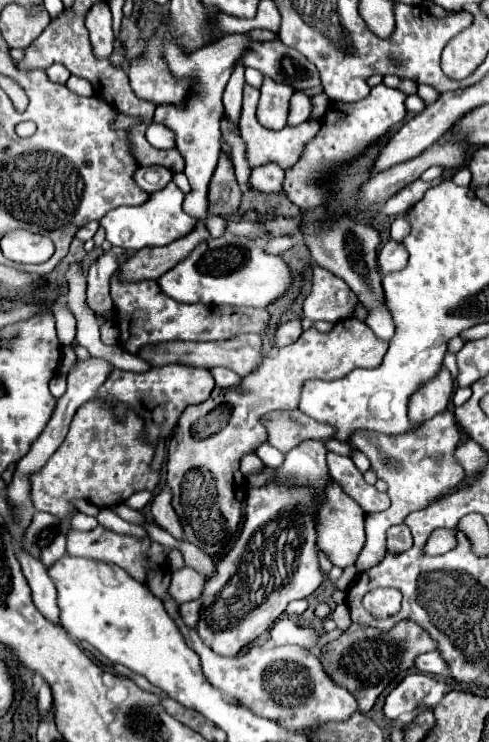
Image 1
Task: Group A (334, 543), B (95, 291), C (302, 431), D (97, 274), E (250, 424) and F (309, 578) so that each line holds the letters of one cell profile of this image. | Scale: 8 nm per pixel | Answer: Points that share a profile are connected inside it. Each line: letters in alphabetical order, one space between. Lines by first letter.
A
B D
C
E
F

